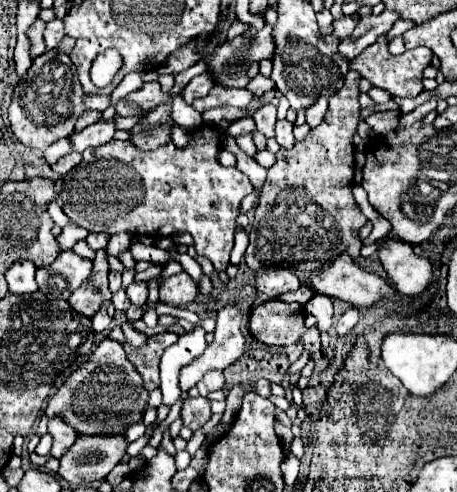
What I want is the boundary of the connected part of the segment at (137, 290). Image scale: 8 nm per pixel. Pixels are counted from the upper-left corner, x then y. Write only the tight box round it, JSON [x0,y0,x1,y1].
[126,282,148,306]

